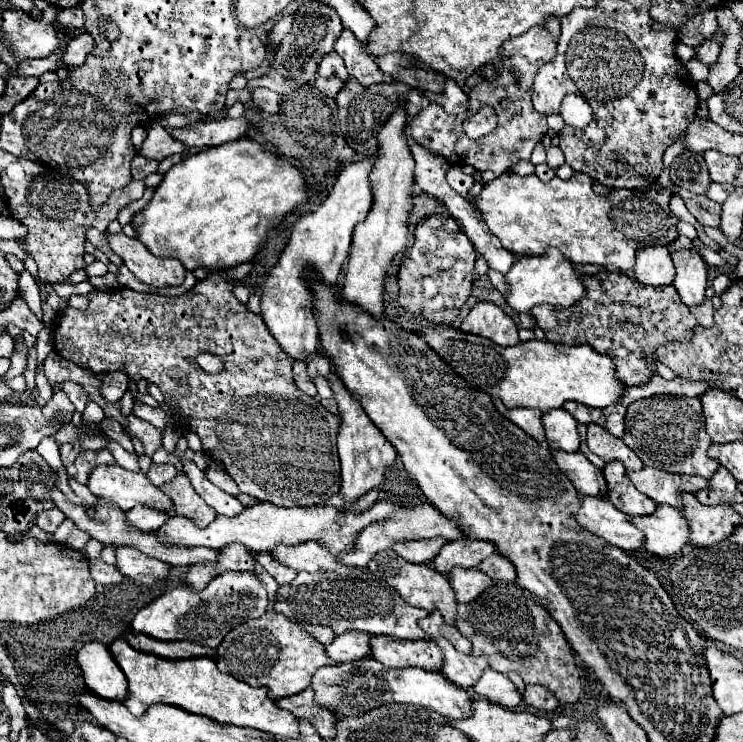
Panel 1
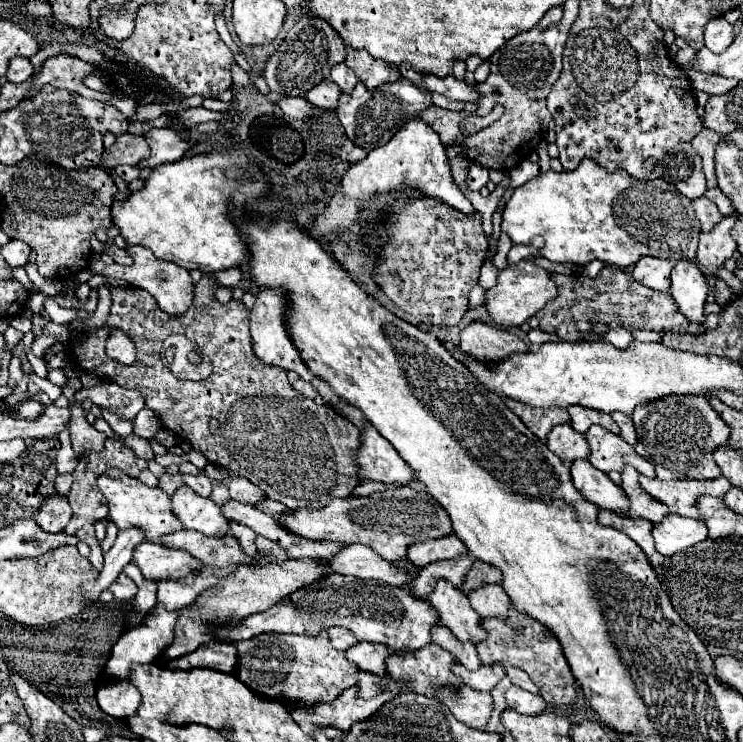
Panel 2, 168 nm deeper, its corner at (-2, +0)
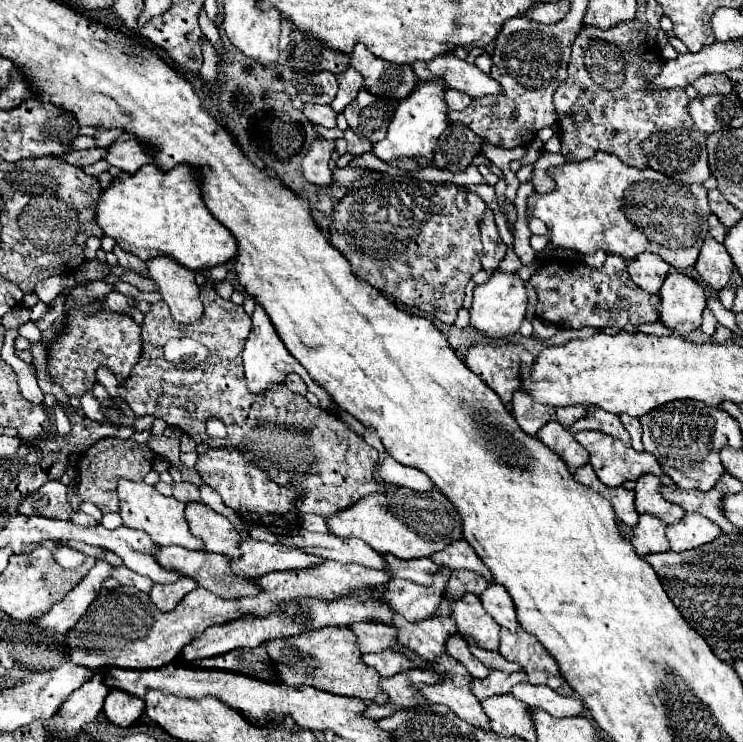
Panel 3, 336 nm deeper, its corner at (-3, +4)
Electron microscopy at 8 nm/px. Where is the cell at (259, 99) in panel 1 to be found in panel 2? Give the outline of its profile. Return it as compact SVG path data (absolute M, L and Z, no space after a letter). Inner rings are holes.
M285 97L277 103L281 107L281 111L289 117L295 117L295 119L307 119L309 115L313 115L313 105L307 103L305 99L301 97Z

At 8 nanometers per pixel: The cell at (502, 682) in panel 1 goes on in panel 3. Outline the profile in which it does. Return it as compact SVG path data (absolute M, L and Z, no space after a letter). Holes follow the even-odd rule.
M518 683L512 687L512 695L530 707L544 709L552 717L574 717L580 715L584 709L578 697L562 697L546 685Z

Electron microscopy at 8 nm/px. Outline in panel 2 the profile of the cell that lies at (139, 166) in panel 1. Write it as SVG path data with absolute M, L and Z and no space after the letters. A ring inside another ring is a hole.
M121 165L121 167L115 167L113 173L115 173L117 177L121 177L123 181L129 183L129 181L137 179L137 175L139 175L139 167L135 167L135 165Z

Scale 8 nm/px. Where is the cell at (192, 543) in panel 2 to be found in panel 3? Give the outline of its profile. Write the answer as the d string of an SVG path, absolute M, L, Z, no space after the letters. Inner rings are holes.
M252 537L242 539L238 547L242 555L238 559L230 559L230 567L240 577L260 577L272 571L306 569L324 561L314 555L306 555L304 551L280 543L272 545L268 541L256 541Z

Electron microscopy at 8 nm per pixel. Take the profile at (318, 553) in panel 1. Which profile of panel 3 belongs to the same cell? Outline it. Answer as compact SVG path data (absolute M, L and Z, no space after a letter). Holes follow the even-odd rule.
M382 553L384 559L384 571L390 573L392 579L408 579L418 585L430 585L432 583L432 573L438 571L438 565L430 561L430 557L420 557L420 559L408 559L402 561L390 553Z

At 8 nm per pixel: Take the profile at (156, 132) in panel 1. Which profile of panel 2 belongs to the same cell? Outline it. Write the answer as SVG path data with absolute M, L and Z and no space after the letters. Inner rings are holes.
M125 133L125 135L119 135L115 145L105 149L103 151L103 157L101 157L101 167L109 169L109 167L117 167L117 165L137 165L141 159L145 159L149 155L149 147L147 147L147 141L145 137L141 135L131 135L131 133Z

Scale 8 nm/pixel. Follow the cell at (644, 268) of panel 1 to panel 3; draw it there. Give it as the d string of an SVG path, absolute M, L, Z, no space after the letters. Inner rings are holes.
M642 253L636 259L628 261L628 273L632 281L648 293L660 291L668 271L670 271L670 265L654 253Z

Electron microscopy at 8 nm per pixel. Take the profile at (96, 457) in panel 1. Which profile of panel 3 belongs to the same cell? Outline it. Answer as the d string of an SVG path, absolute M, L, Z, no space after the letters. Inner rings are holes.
M108 437L96 441L78 461L80 499L92 501L102 513L118 511L118 495L116 495L118 479L142 481L146 473L152 469L152 461L154 461L154 453L144 443L138 445L132 439L120 439L120 437Z

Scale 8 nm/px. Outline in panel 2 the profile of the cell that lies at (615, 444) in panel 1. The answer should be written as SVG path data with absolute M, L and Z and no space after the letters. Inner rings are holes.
M593 425L593 427L589 427L585 437L587 437L589 447L591 447L589 461L599 471L603 471L603 473L619 471L621 473L625 465L631 465L641 475L655 477L653 463L641 459L641 455L637 455L633 451L633 447L627 445L619 435L613 435L611 431L607 431L607 429L599 427L599 425Z

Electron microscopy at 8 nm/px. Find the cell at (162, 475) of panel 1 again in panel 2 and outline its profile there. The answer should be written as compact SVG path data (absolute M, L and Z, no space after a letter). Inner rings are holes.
M165 473L161 479L159 479L159 487L167 493L167 495L173 495L179 487L183 487L185 485L185 481L183 481L183 477L181 475L169 475L169 473Z

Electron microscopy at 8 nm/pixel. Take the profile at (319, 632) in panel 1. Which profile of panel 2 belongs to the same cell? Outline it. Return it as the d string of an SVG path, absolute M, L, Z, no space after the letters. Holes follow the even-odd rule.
M331 627L331 629L329 629L329 635L331 635L333 647L337 647L337 649L341 649L341 651L347 651L349 647L357 645L355 635L353 635L347 627Z

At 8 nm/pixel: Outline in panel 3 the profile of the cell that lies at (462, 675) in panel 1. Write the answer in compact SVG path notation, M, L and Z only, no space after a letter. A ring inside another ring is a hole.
M490 671L488 677L484 679L472 679L470 681L470 691L478 697L490 697L490 695L502 695L512 689L512 685L524 681L524 673L504 673L504 671Z

